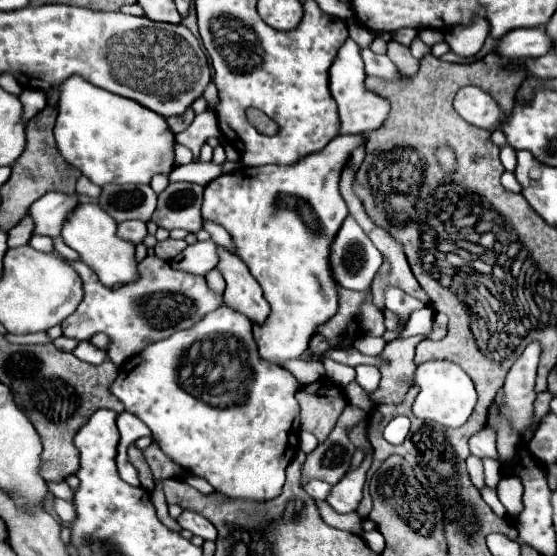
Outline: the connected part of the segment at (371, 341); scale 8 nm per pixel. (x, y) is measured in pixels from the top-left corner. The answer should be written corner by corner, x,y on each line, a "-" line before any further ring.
360,335
356,341
354,341
354,347
364,353
364,355
380,355
382,349
384,349
386,341
380,339
380,337
370,337
370,335

